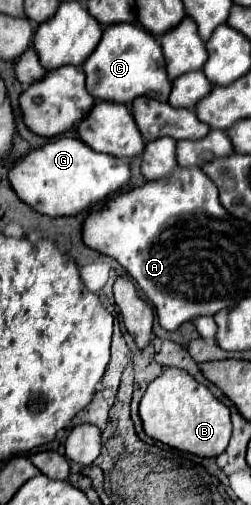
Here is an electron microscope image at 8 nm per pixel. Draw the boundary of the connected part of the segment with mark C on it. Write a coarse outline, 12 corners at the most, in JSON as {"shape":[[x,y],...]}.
{"shape":[[136,24],[104,28],[86,58],[94,100],[168,102],[162,48]]}

